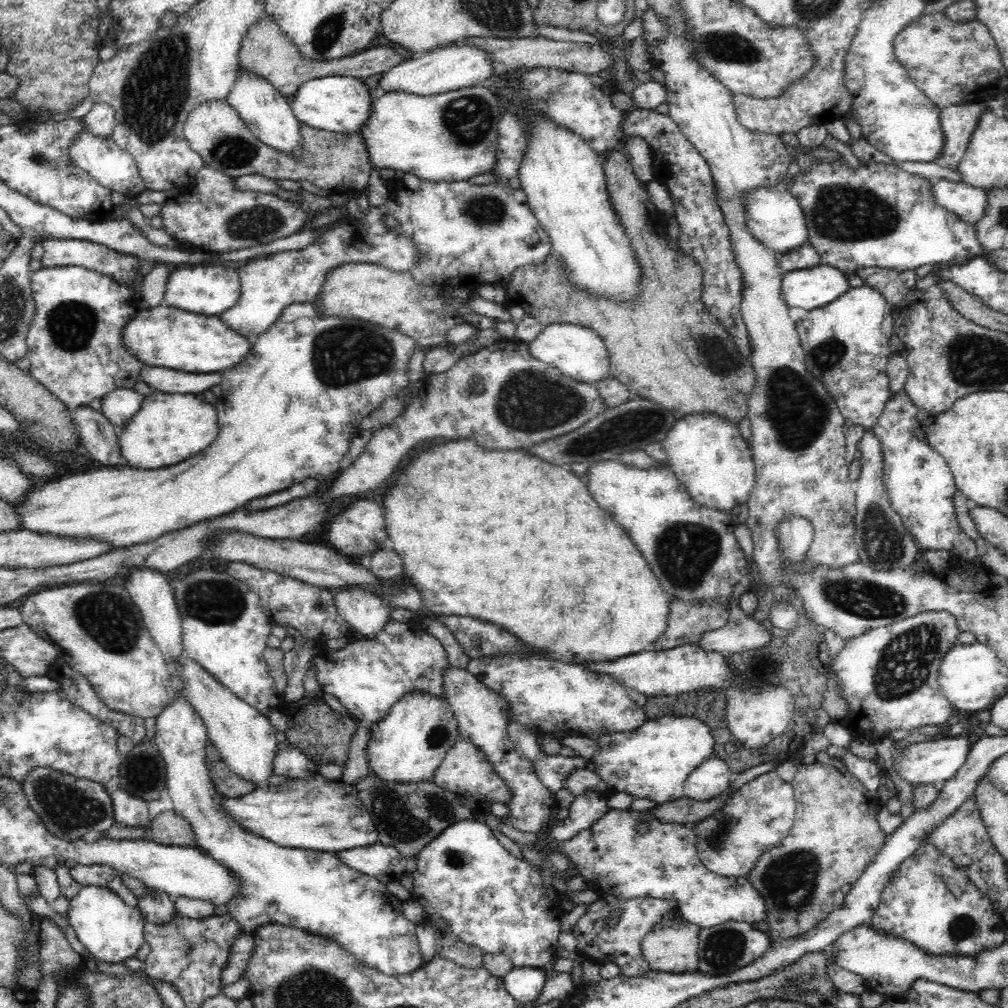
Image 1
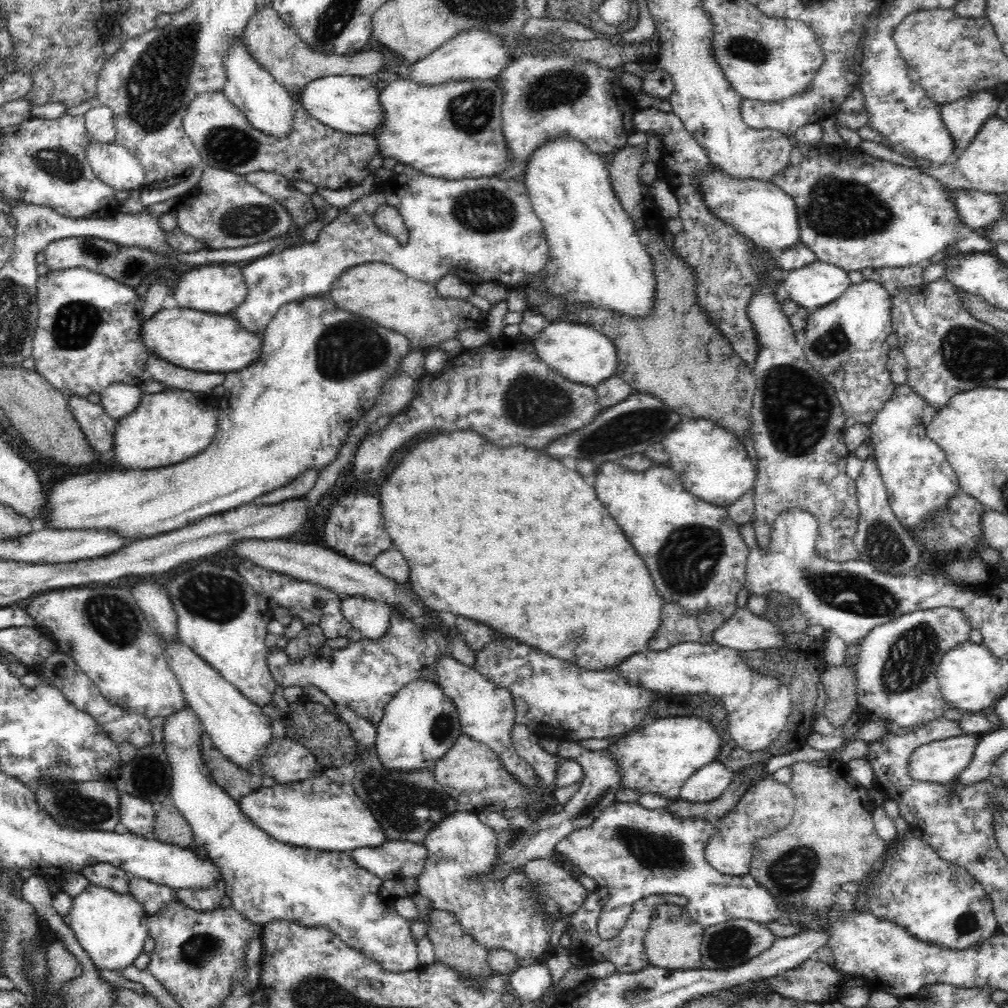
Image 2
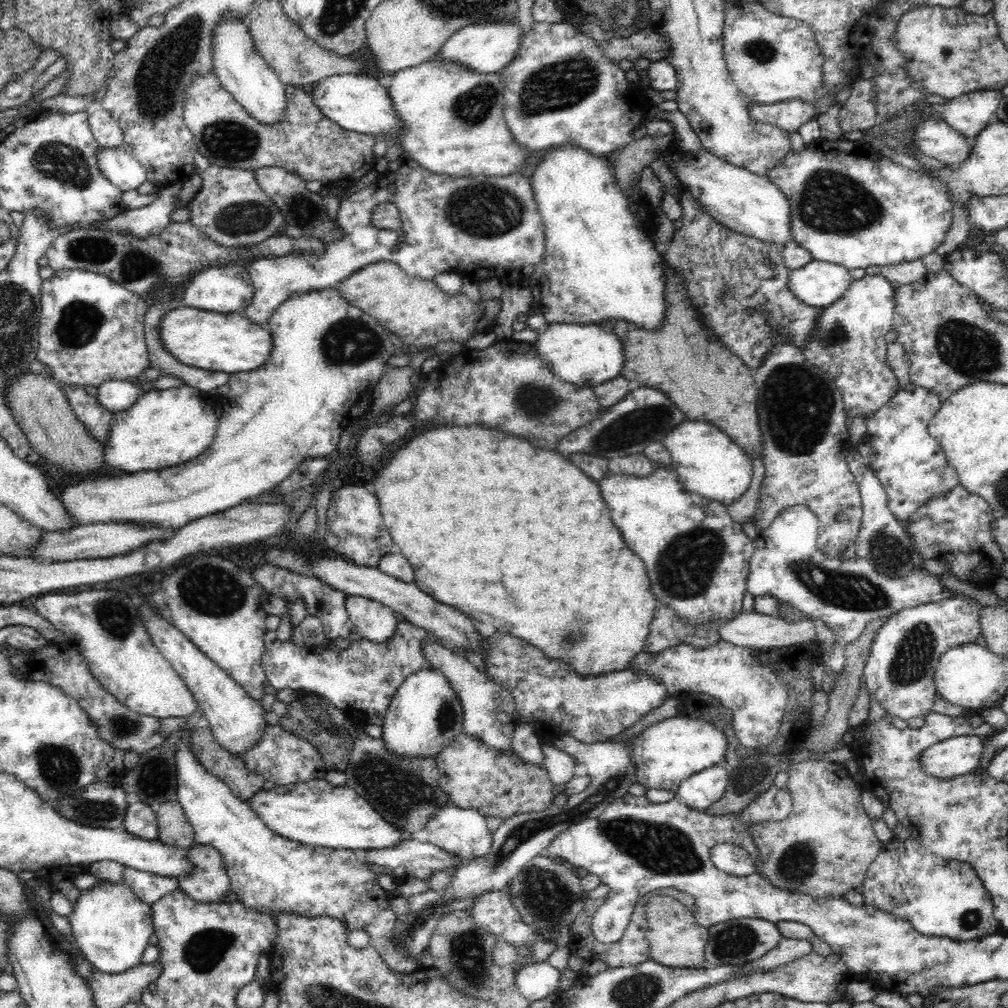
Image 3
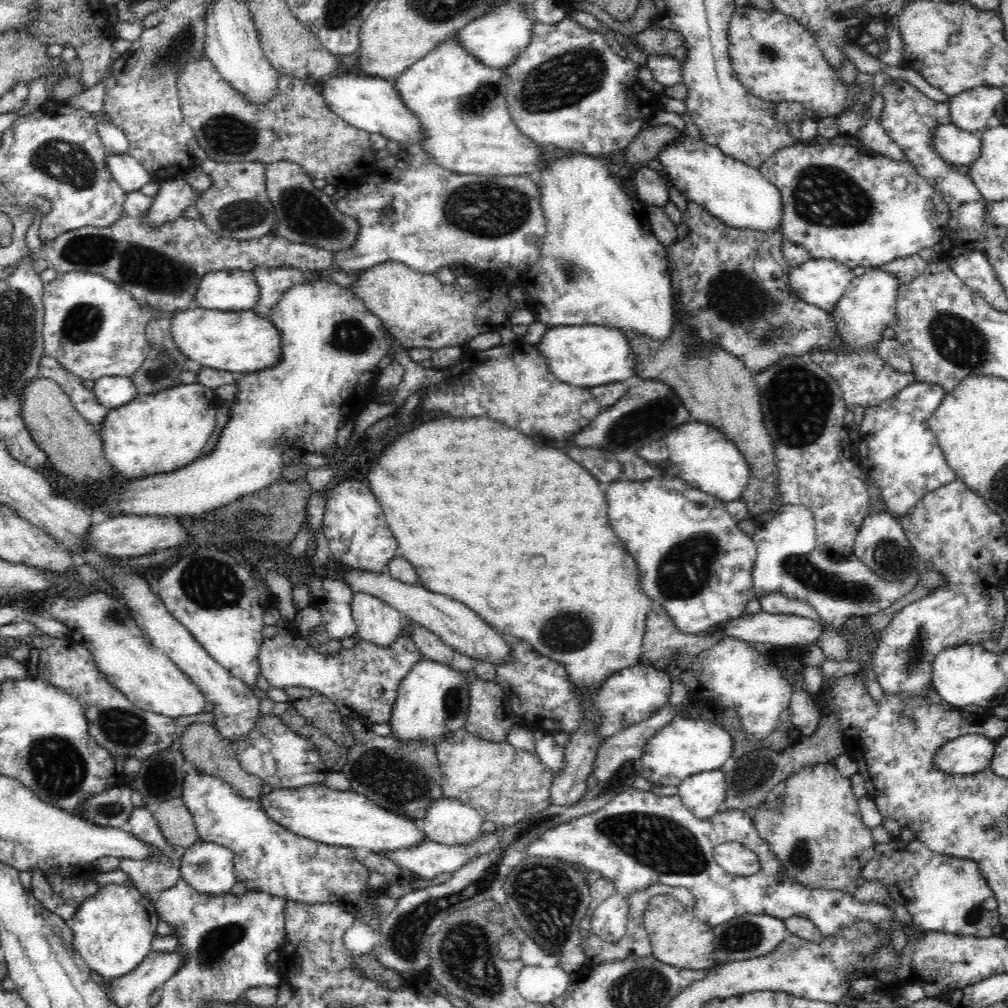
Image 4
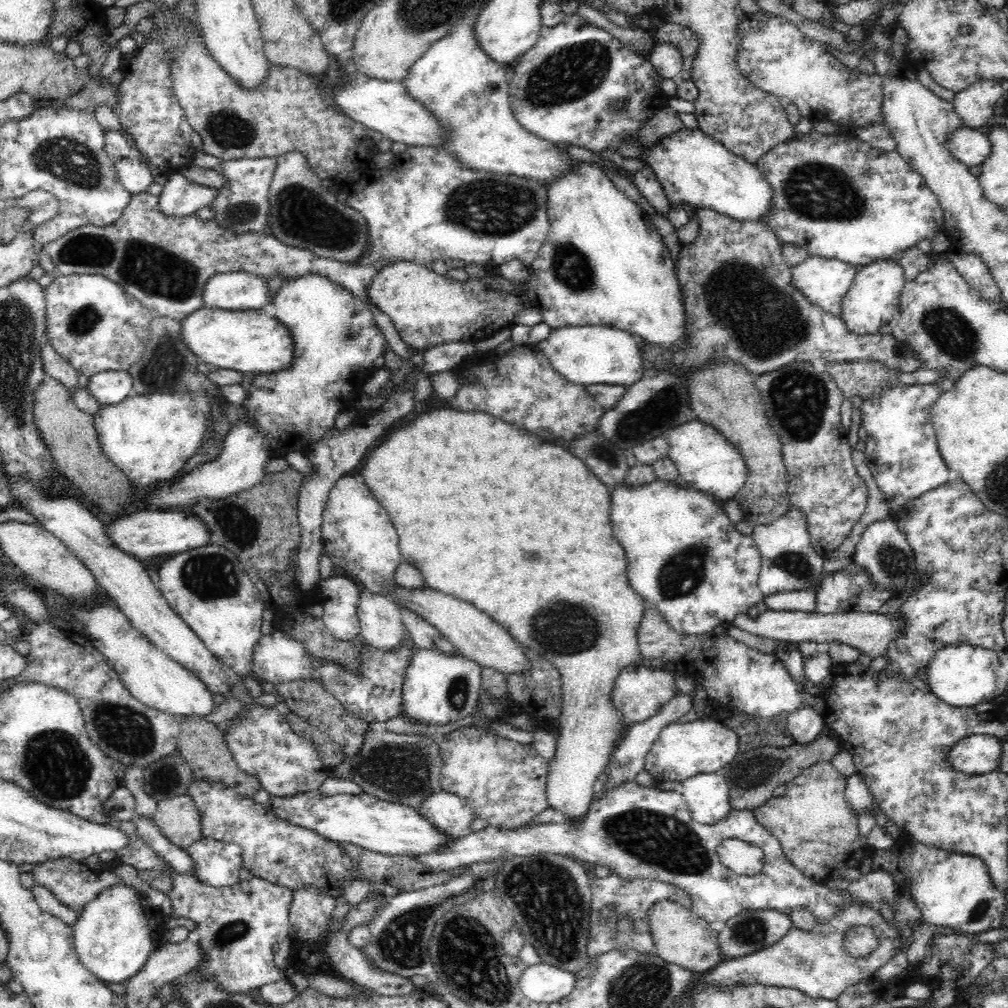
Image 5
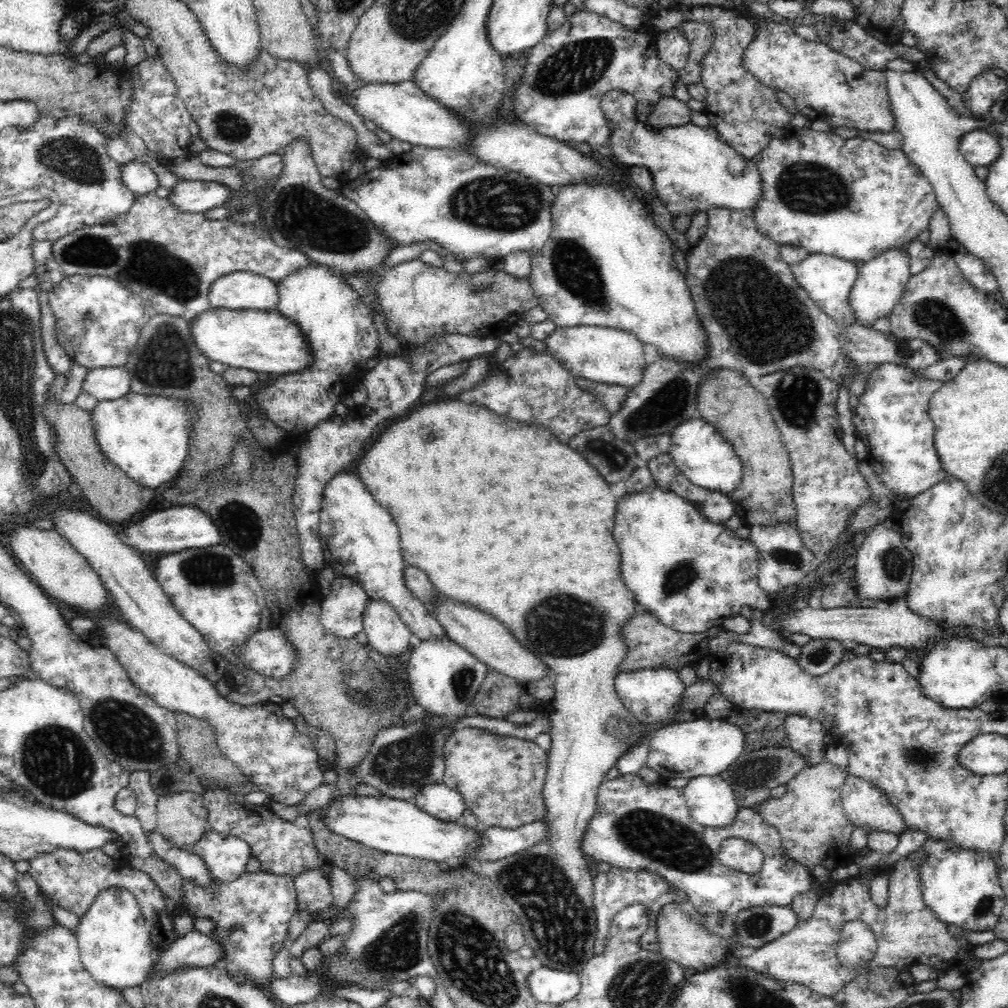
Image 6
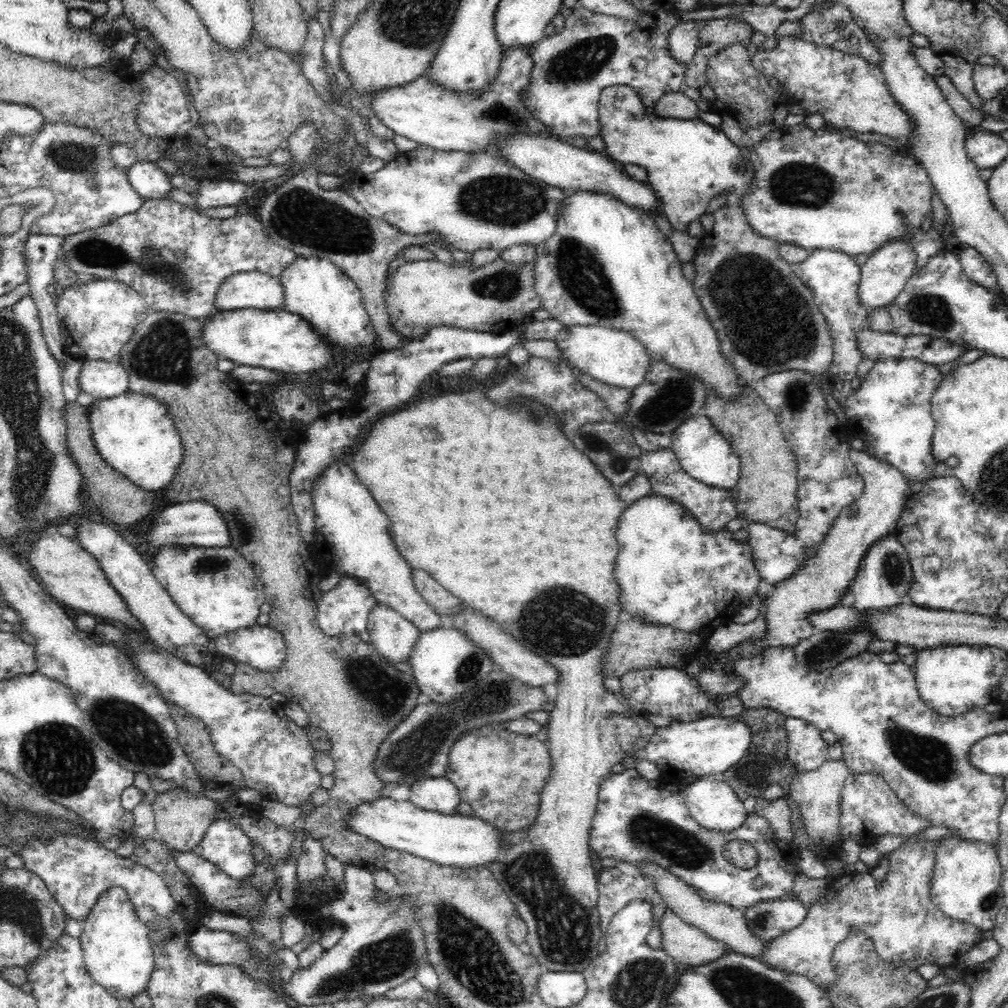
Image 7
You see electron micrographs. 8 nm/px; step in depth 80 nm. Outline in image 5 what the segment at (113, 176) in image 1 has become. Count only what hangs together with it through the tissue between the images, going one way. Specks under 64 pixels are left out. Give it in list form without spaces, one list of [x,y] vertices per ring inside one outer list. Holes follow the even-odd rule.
[[[136,158],[114,160],[117,179],[130,194],[144,192],[153,181],[150,169]]]

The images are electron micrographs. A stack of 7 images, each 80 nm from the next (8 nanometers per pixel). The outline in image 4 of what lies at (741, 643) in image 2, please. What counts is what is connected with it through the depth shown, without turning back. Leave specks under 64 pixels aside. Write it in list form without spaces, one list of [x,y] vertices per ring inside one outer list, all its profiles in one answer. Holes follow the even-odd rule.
[[[758,612],[756,614],[745,613],[738,618],[729,620],[724,626],[724,632],[742,642],[750,644],[773,644],[780,648],[790,646],[799,647],[814,644],[822,636],[823,625],[811,618],[804,618],[794,614],[768,614]]]

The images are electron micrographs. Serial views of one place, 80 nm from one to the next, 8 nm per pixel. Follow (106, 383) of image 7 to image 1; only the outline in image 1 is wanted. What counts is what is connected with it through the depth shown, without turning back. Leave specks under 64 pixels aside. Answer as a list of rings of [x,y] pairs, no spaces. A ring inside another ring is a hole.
[[[134,387],[116,388],[101,399],[103,415],[116,426],[117,430],[121,430],[140,410],[145,397]]]

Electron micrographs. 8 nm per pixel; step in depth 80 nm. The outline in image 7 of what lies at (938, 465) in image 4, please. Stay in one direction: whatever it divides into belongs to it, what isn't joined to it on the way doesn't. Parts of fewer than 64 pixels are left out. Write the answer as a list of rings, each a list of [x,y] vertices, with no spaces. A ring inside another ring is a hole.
[[[884,358],[884,360],[879,360],[874,363],[872,370],[870,370],[868,376],[866,376],[857,391],[852,391],[850,396],[847,398],[844,404],[844,412],[846,414],[848,423],[851,425],[851,436],[861,438],[864,441],[864,452],[866,454],[876,457],[882,462],[886,462],[892,467],[898,468],[898,471],[910,481],[910,485],[912,485],[912,491],[920,490],[923,485],[926,485],[930,480],[936,479],[935,476],[935,467],[936,462],[932,453],[932,436],[935,430],[935,420],[932,418],[932,411],[931,411],[931,398],[936,389],[940,386],[942,382],[942,373],[939,371],[939,368],[936,364],[924,364],[919,360],[914,358]]]

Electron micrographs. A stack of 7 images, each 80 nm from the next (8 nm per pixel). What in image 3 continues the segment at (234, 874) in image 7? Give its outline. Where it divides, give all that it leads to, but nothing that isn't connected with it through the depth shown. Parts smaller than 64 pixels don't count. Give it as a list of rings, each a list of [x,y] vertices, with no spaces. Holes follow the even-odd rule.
[[[195,843],[187,850],[186,859],[194,865],[192,874],[180,876],[182,892],[198,904],[220,902],[228,894],[230,879],[222,866],[221,854],[210,846]]]

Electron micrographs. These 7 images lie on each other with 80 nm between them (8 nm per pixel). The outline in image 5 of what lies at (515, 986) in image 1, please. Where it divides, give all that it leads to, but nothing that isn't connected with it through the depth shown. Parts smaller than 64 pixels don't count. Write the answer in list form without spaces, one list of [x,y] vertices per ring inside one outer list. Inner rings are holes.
[[[550,964],[528,965],[524,974],[520,975],[520,989],[524,996],[534,1003],[546,1005],[560,1002],[573,992],[575,974],[568,973]]]

